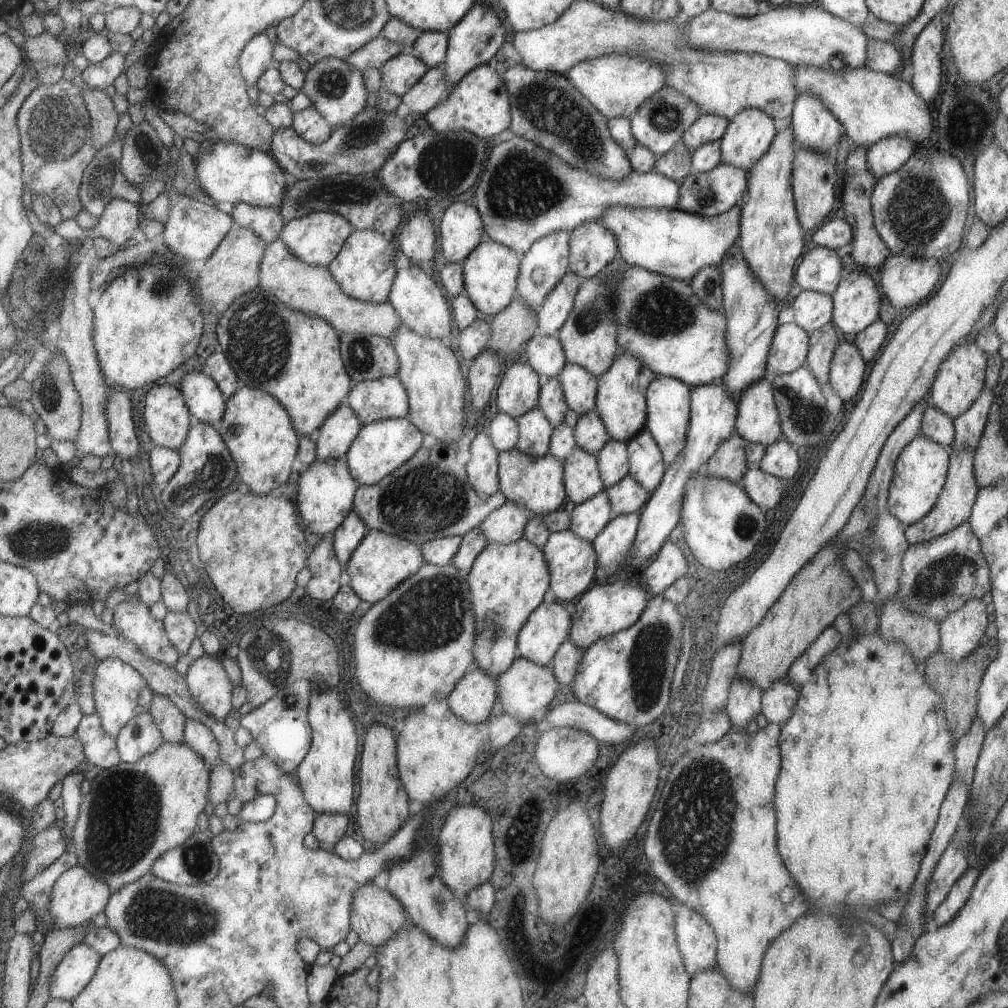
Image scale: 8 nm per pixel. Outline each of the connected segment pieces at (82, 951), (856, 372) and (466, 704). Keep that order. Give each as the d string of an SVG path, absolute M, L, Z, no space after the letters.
M83 941L72 946L51 975L50 998L71 1001L87 986L100 958L100 954Z
M845 339L839 341L831 357L827 388L843 402L848 401L858 394L859 386L864 382L865 363L854 344Z
M475 665L469 668L446 696L448 712L471 724L488 720L496 698L496 678Z

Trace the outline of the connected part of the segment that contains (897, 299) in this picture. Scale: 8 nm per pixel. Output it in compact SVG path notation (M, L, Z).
M890 254L880 267L879 286L895 308L910 308L927 300L939 280L938 259Z

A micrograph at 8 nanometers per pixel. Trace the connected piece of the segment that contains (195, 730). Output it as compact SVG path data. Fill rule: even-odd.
M189 716L185 719L183 728L184 742L208 764L209 768L213 768L214 762L218 760L218 744L211 731L202 722Z

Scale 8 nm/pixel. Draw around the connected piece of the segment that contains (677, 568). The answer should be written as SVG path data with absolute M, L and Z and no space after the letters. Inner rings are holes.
M668 538L657 551L655 560L638 573L637 577L649 592L650 598L661 594L672 582L687 574L687 561L683 550Z

